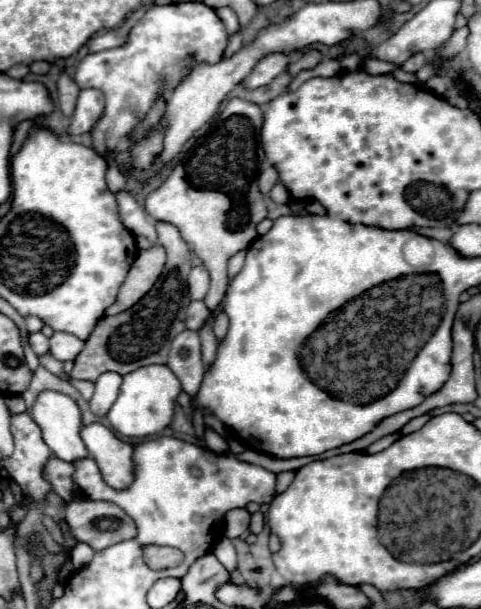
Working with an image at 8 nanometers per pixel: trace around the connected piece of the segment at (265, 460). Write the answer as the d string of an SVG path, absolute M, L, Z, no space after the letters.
M243 451L237 455L241 461L247 461L247 463L253 463L253 465L259 465L267 471L273 471L273 473L281 473L281 471L297 471L301 469L303 465L311 463L315 457L299 457L299 459L277 459L277 457L271 457L271 455L265 455L265 453L259 453L259 451Z

